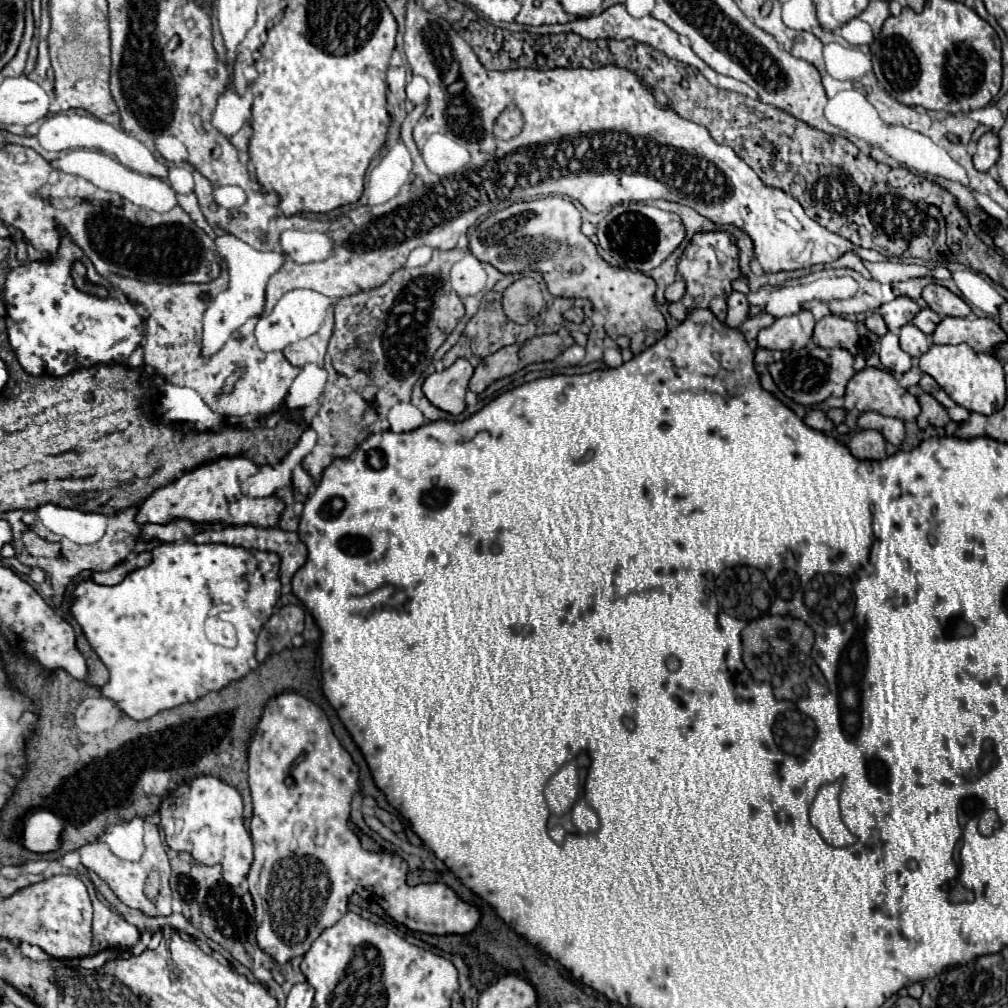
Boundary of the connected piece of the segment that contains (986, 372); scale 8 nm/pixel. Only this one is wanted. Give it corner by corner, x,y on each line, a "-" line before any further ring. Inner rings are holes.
968,344
958,346
932,346
926,354
920,356
920,370
930,374
938,386
960,406
970,412
992,414
998,406
1006,402
1006,384
1002,364
984,352
974,352

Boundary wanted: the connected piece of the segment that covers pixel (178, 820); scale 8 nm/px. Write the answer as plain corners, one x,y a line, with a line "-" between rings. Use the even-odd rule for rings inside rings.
196,776
190,782
180,784
174,792
170,792
160,808
160,826
164,828
166,842
172,850
176,852
190,852
194,860
200,864
212,866
212,864
222,864
222,876
228,884
238,886
242,878
246,878
248,868
254,860
253,843
250,833
244,826
244,816
242,816
242,798
236,792
236,788
228,786
220,778
214,776

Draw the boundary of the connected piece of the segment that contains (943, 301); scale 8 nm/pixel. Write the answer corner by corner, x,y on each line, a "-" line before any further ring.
928,284
922,290
922,298
926,300
928,308
932,308
940,316
968,316
972,312
960,296
940,284

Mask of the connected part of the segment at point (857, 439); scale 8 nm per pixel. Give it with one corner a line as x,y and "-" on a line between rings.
862,430
854,434
848,448
852,456
858,460
884,460
886,458
886,442
876,430

